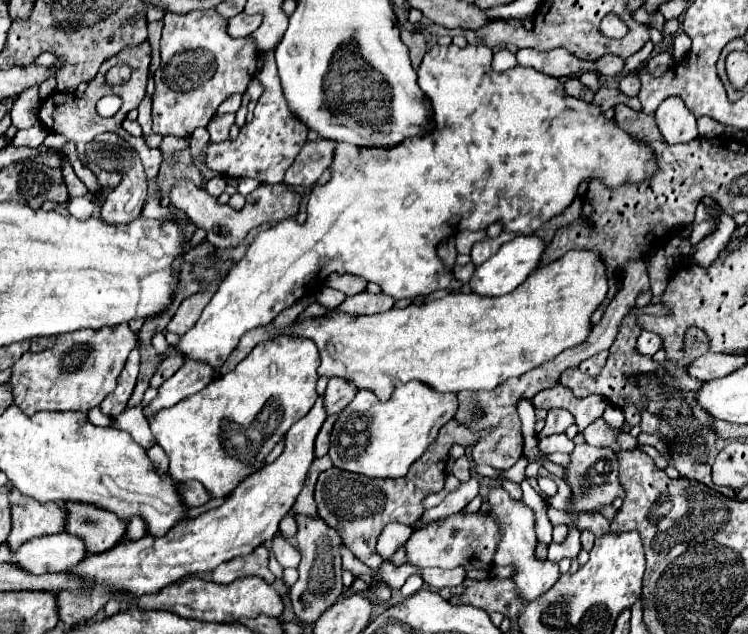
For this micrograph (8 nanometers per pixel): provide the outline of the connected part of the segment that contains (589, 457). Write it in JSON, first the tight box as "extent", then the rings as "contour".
{"extent":[564,443,624,513],"contour":[[[588,443],[574,447],[570,453],[570,463],[564,467],[564,479],[572,491],[570,511],[578,513],[598,513],[600,507],[612,505],[616,497],[622,499],[624,489],[618,481],[618,459],[610,449],[592,447]]]}

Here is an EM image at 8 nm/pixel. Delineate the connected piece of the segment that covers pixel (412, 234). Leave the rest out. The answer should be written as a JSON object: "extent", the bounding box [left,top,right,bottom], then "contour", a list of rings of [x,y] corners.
{"extent":[174,45,658,369],"contour":[[[434,45],[426,55],[424,61],[418,69],[418,83],[420,89],[426,93],[426,97],[432,103],[434,109],[434,121],[438,119],[438,129],[434,129],[432,133],[424,135],[424,137],[414,137],[414,139],[406,139],[396,147],[390,149],[376,149],[376,147],[354,147],[354,145],[344,145],[340,143],[334,155],[334,163],[330,165],[334,175],[326,185],[314,185],[312,195],[310,195],[310,205],[308,205],[308,219],[306,223],[290,223],[290,221],[280,221],[276,225],[272,225],[268,231],[262,231],[254,237],[254,241],[250,243],[244,259],[240,259],[224,277],[224,281],[220,283],[220,289],[216,291],[216,295],[212,297],[212,301],[204,307],[200,319],[196,321],[196,325],[184,333],[178,341],[178,345],[174,347],[184,359],[192,359],[192,361],[202,361],[208,363],[212,369],[218,369],[226,357],[232,353],[232,349],[236,347],[236,343],[240,341],[240,337],[254,329],[254,327],[262,327],[268,325],[280,311],[284,311],[286,307],[290,307],[292,303],[296,303],[300,297],[310,295],[318,289],[318,281],[324,281],[330,273],[350,273],[350,275],[358,275],[364,277],[372,283],[378,283],[382,287],[382,291],[394,299],[406,299],[406,297],[418,297],[418,295],[430,295],[434,291],[446,289],[446,291],[458,291],[462,287],[462,283],[458,279],[454,279],[454,273],[450,273],[450,269],[444,269],[444,263],[438,259],[436,255],[436,247],[444,237],[454,235],[460,229],[470,229],[470,231],[480,231],[486,229],[490,223],[496,221],[504,221],[504,231],[516,231],[522,235],[532,235],[540,225],[544,225],[546,221],[550,221],[554,215],[562,213],[578,195],[578,185],[582,179],[602,179],[604,185],[608,187],[618,187],[622,183],[638,183],[644,181],[648,177],[652,177],[658,167],[656,167],[656,159],[650,151],[648,145],[632,139],[628,133],[624,133],[612,119],[606,119],[604,113],[600,113],[600,109],[592,103],[584,103],[582,99],[574,99],[568,97],[564,91],[564,83],[560,79],[548,77],[544,73],[532,71],[528,67],[514,67],[508,69],[504,73],[496,73],[492,71],[491,62],[493,57],[492,49],[485,45],[467,45],[464,49],[456,47],[456,45],[448,45],[448,47],[440,47]]]}

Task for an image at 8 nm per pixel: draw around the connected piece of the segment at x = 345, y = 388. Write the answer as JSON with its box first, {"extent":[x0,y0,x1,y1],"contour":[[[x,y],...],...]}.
{"extent":[324,379,356,415],"contour":[[[330,379],[328,381],[328,389],[326,389],[326,395],[324,395],[324,407],[326,407],[326,413],[332,415],[332,413],[340,413],[356,395],[356,389],[354,385],[350,385],[348,381],[344,379]]]}

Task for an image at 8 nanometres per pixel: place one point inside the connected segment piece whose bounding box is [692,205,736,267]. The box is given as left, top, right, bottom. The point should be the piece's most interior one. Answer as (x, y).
(706, 251)

